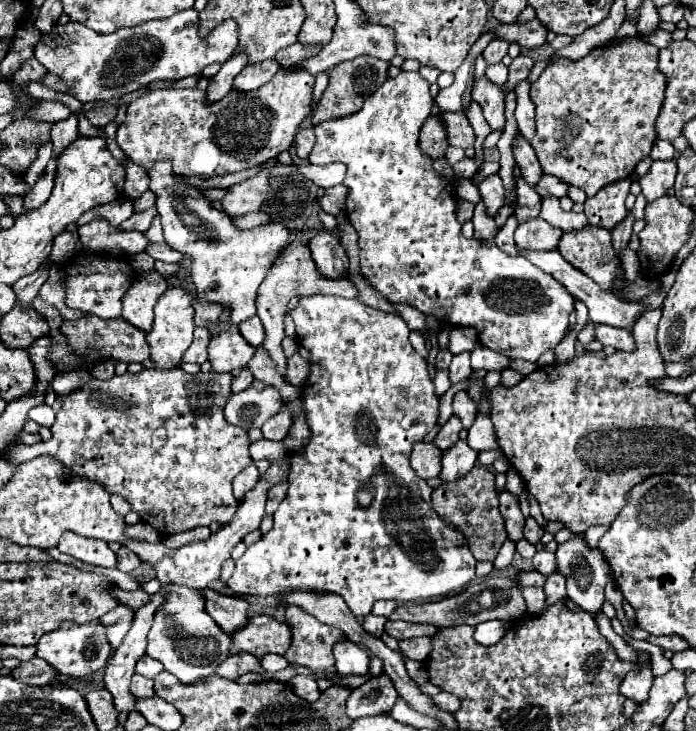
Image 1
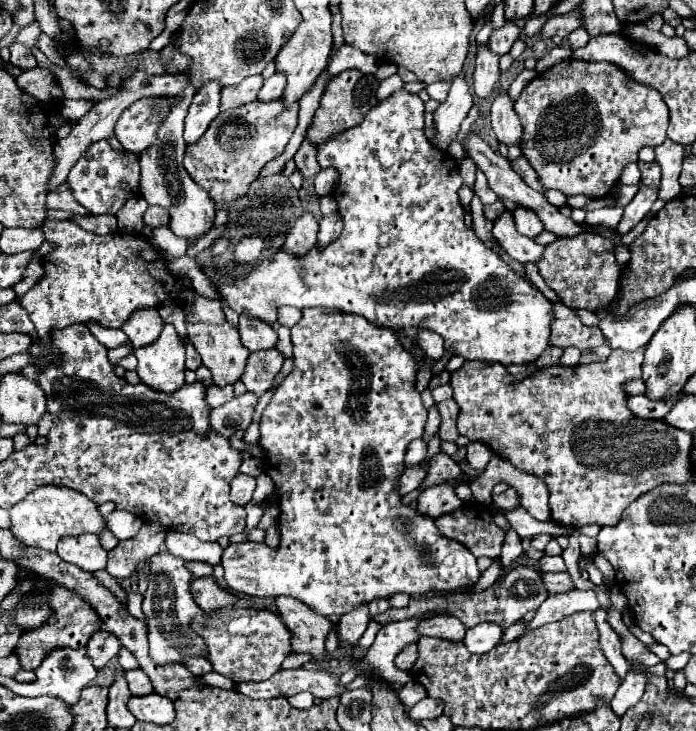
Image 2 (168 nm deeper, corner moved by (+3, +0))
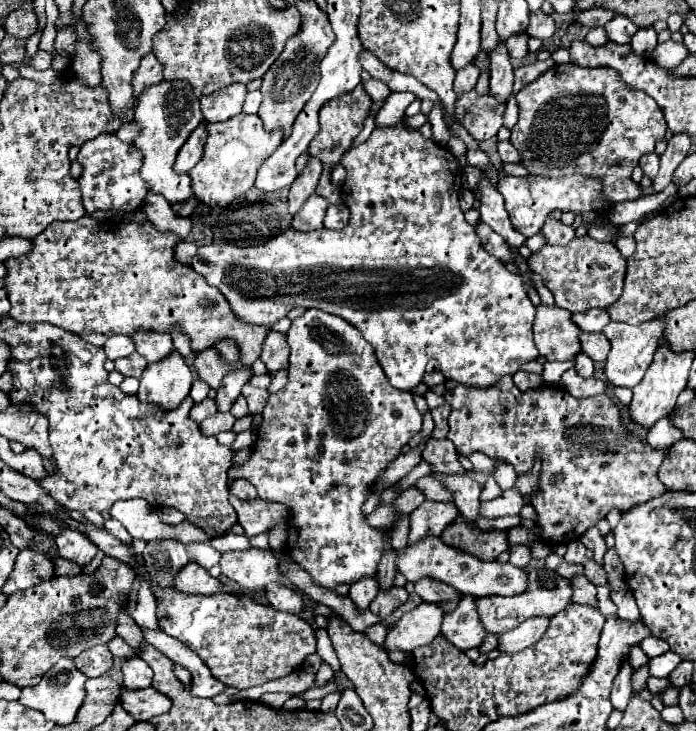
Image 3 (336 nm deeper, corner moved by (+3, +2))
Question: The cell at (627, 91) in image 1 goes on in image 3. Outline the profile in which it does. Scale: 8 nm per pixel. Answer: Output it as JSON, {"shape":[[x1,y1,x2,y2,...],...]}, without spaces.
{"shape":[[554,65,540,75,534,83,526,85,516,95,520,117,512,129,510,143,520,151,520,163,530,175,562,177,562,175,588,175,604,183,604,195,610,201,636,201,642,197,640,185,632,181,632,171,644,153,652,153,654,145,664,139,666,119,658,103,644,95,644,91,628,87,616,71,608,67,586,69,578,65]]}

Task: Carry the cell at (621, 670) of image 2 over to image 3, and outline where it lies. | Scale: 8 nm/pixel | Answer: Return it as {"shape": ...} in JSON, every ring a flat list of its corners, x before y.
{"shape":[[628,661,620,667,620,673,616,675,616,681,614,681,614,687,612,687,612,695,610,695,610,701,614,705,614,709,618,711,626,711,628,707,628,701,630,701,630,695,632,695,632,685,630,685,630,677,632,677,632,667,628,665]]}

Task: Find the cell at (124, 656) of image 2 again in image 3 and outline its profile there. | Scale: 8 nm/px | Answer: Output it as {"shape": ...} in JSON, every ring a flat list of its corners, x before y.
{"shape":[[114,637,114,639,108,643,108,649,110,649,110,653,112,653,114,657,126,657,126,659,134,657,132,647,130,647,124,639,120,639,120,637]]}

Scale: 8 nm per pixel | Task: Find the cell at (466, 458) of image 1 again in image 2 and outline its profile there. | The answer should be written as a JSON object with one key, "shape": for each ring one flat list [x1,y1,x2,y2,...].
{"shape":[[462,473,458,479,444,481,440,485,434,485,434,487,422,491,422,495,418,497,418,511,426,513,430,517,440,517,452,509,458,509,462,505,462,501,456,497,456,485,468,483,468,479,470,479,470,475]]}

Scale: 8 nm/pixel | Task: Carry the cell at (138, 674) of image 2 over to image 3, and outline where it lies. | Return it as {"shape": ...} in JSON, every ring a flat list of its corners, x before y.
{"shape":[[138,655,122,665,122,675,126,689,146,689,152,683,152,669]]}

